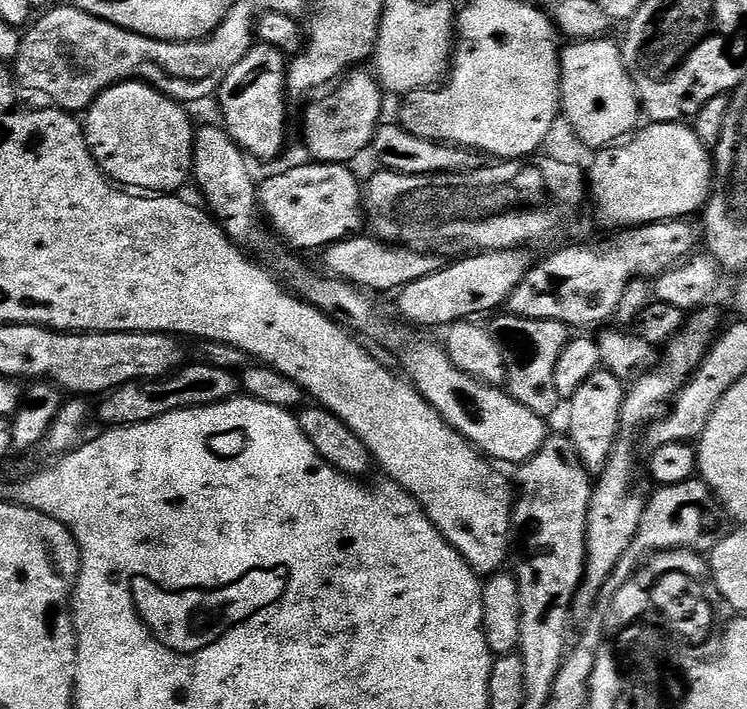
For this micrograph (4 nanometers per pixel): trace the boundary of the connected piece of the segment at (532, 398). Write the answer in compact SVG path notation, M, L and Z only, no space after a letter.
M511 314L500 315L490 324L490 331L502 350L508 371L506 391L515 400L522 402L522 406L534 410L534 414L551 418L556 407L561 407L562 404L558 390L554 390L554 366L558 366L558 358L562 358L562 350L569 342L570 328L556 320L531 320Z

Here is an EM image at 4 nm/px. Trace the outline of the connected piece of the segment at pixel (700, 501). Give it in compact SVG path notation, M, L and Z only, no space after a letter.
M693 478L686 482L666 484L655 490L657 492L653 496L647 497L638 534L634 534L626 554L618 558L618 566L614 566L610 574L606 585L609 593L617 592L631 576L635 576L642 562L646 561L652 553L672 549L693 549L701 554L708 554L726 535L724 508L719 498L710 491L703 480Z

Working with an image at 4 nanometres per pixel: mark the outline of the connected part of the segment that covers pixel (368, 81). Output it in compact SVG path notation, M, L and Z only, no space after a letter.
M364 70L353 71L343 83L324 94L329 96L314 101L305 110L304 144L313 161L321 164L348 164L355 156L371 149L376 130L382 123L380 115L384 112L386 92L371 71L360 71Z

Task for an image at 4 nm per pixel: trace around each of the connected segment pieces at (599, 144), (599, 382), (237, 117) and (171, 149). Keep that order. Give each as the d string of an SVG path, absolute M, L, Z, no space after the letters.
M612 38L578 40L563 45L560 53L560 107L562 116L572 125L578 138L588 148L599 150L615 145L637 131L642 120L642 105L628 67L624 65L624 54L619 43Z
M598 370L586 378L586 382L578 388L578 394L567 401L568 429L567 435L571 437L574 450L579 454L582 463L592 474L599 474L610 454L614 450L620 434L620 415L626 395L625 381L607 370Z
M257 43L246 54L246 58L242 58L242 62L238 62L238 66L226 74L218 93L220 112L224 115L222 124L232 141L240 145L249 157L272 160L283 150L284 131L288 128L288 108L284 105L284 96L286 97L286 56L268 44Z
M125 80L122 84L107 88L87 109L82 120L84 137L96 165L117 185L144 194L176 194L192 176L196 128L187 111L189 109L181 101L171 100L143 80Z

